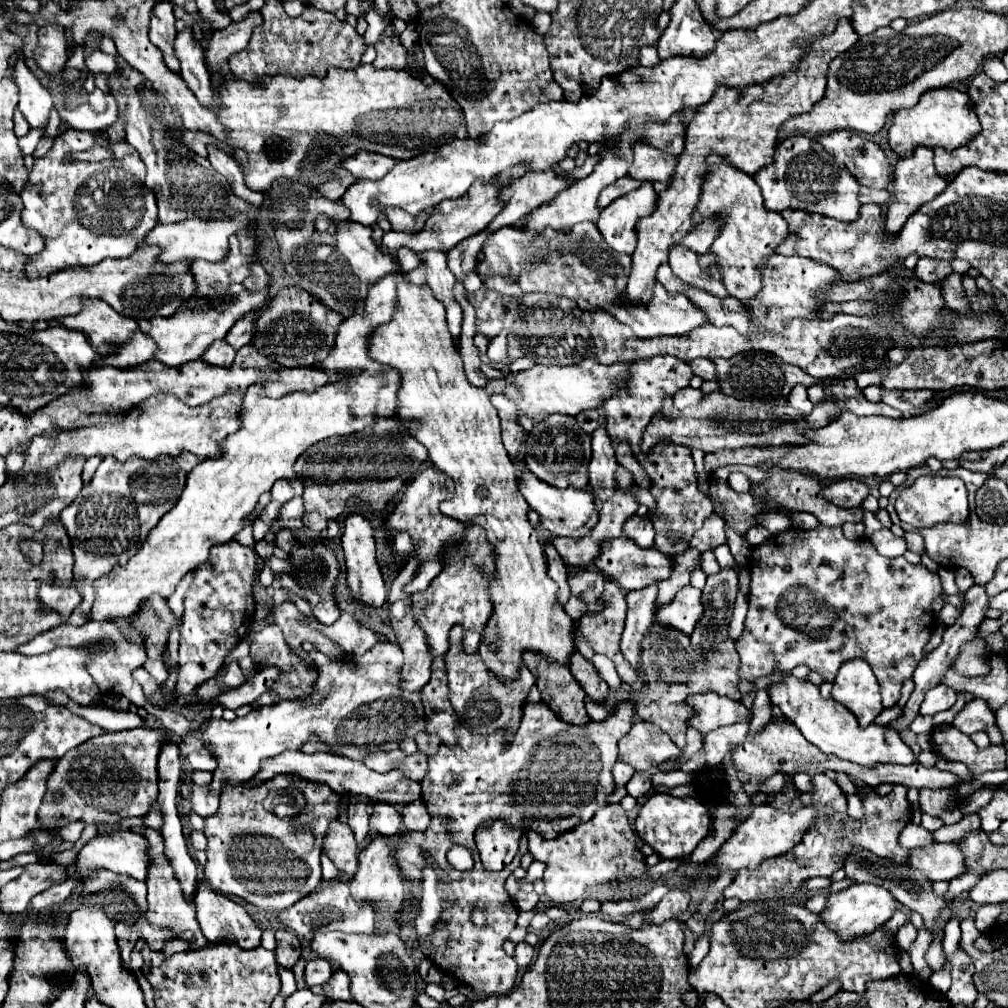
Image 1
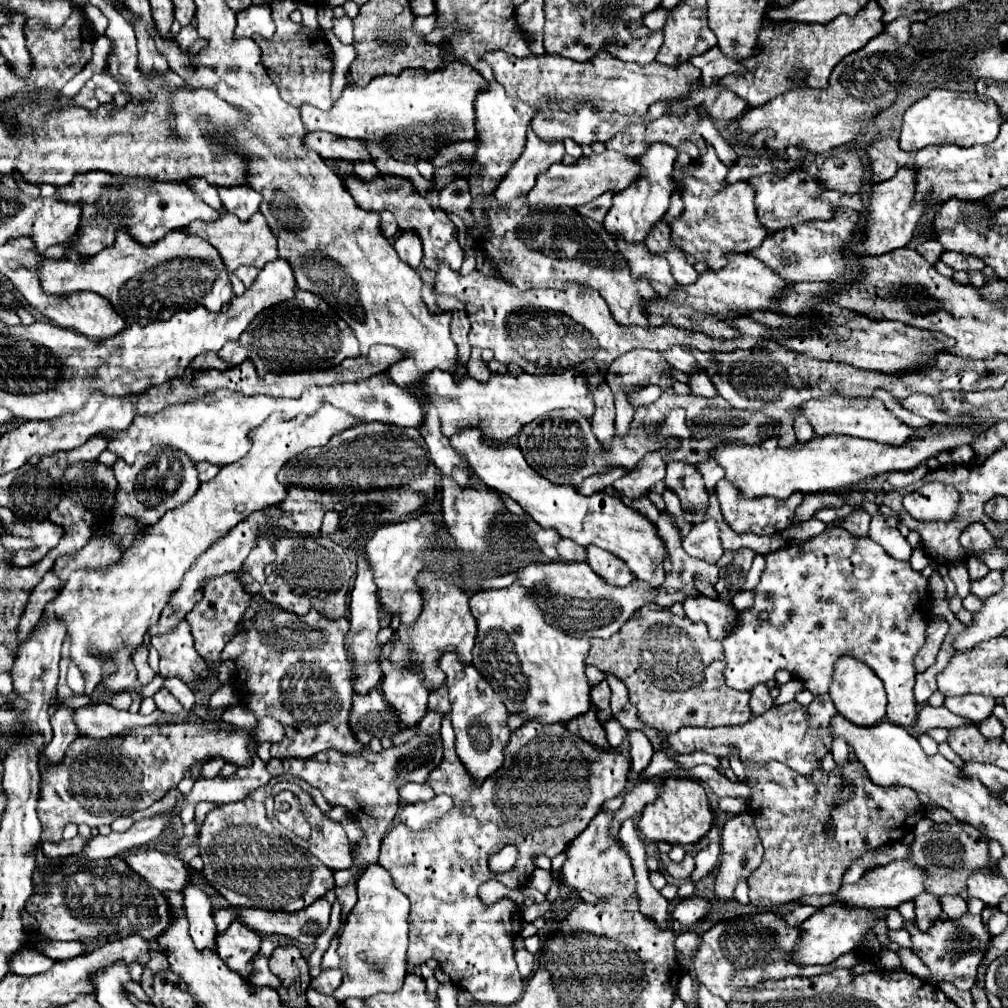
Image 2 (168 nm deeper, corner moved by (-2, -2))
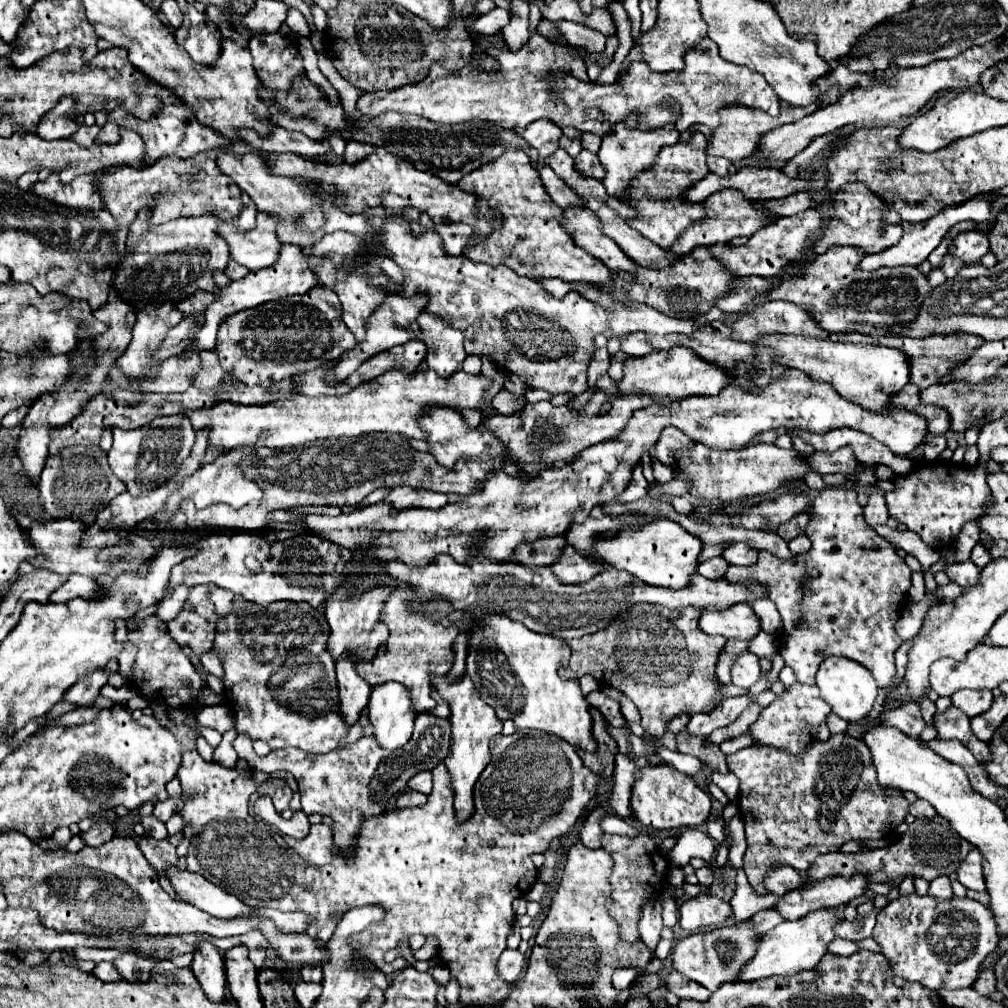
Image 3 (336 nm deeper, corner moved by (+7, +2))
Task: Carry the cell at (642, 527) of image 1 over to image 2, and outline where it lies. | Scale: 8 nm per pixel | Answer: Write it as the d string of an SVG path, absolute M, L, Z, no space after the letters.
M648 495L638 497L638 499L626 499L626 505L632 507L632 509L636 509L638 513L644 513L650 521L658 521L658 517L660 517L660 511L658 511L656 505L648 499Z

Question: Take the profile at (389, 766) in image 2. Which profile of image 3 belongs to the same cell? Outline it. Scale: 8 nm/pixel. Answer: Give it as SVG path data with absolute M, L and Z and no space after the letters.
M417 713L415 717L415 731L413 731L413 737L407 741L407 745L391 751L391 749L385 749L377 743L377 739L373 735L369 737L361 737L359 741L351 743L351 745L343 745L343 747L337 747L329 753L323 753L323 755L309 755L301 749L295 749L295 747L287 747L287 749L279 749L279 751L271 751L267 757L259 757L254 753L252 749L252 741L245 734L238 734L233 742L233 746L239 756L248 762L251 769L257 771L263 771L263 773L275 773L279 769L283 771L291 771L293 777L297 779L299 783L299 791L301 791L301 805L303 805L303 811L307 815L311 813L319 813L319 815L329 815L335 825L333 825L333 841L335 841L335 849L339 849L341 853L353 857L355 849L357 849L357 837L359 837L359 829L363 825L363 821L369 817L369 815L381 815L389 809L391 805L391 799L403 791L407 787L407 781L419 773L419 771L427 771L427 769L433 769L437 763L441 763L447 753L449 753L449 739L451 739L451 731L449 731L449 721L447 719L439 719L435 715L429 715L429 713Z

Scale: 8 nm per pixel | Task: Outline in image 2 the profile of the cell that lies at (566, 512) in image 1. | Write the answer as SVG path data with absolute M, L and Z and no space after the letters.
M460 429L460 433L450 437L450 443L466 457L468 467L478 479L482 479L484 485L512 497L536 523L546 529L556 529L560 537L568 537L582 547L596 545L620 557L636 579L648 583L654 589L662 587L666 575L662 563L668 549L658 533L656 523L648 521L648 517L636 513L632 507L626 507L618 497L606 495L602 491L584 497L570 485L550 483L526 463L522 451L516 445L492 445L492 441L486 441L480 429Z

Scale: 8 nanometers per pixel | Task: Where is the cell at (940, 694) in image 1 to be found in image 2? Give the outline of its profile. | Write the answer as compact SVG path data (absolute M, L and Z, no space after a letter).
M960 695L960 697L948 697L944 701L944 707L950 709L952 713L960 713L960 717L968 717L972 723L980 723L992 715L996 699L984 695Z

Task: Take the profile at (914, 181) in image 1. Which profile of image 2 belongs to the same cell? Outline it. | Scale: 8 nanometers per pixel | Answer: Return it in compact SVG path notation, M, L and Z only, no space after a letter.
M904 167L892 179L872 185L864 237L856 241L856 255L882 255L906 247L912 241L916 223L924 213L924 205L914 199L914 191L916 191L914 177L916 177L914 169Z

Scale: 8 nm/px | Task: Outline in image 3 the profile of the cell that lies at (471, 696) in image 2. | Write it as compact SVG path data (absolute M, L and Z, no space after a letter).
M431 675L431 685L439 691L439 695L449 703L451 715L451 747L449 755L445 757L445 765L451 773L451 783L455 789L455 809L457 821L465 821L473 813L473 785L479 779L481 771L491 761L489 741L501 733L501 719L495 717L495 711L479 697L473 681L469 677L459 677L449 681L447 675Z

